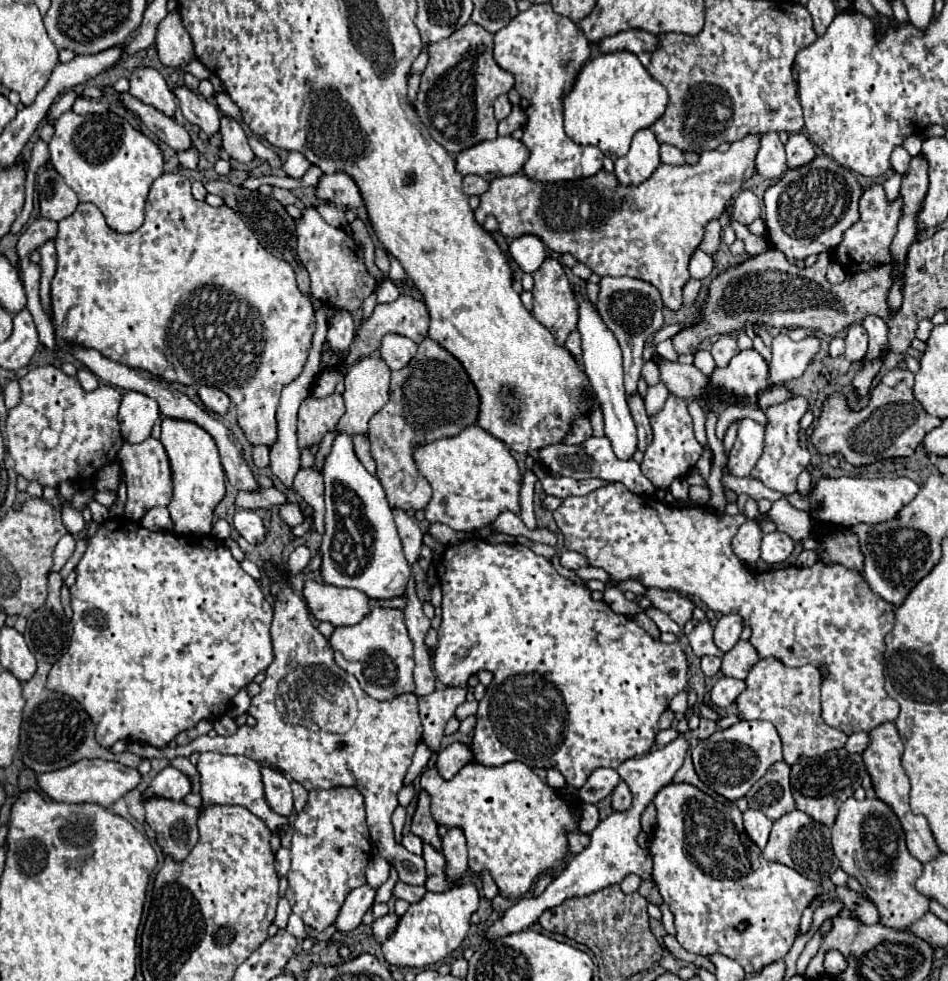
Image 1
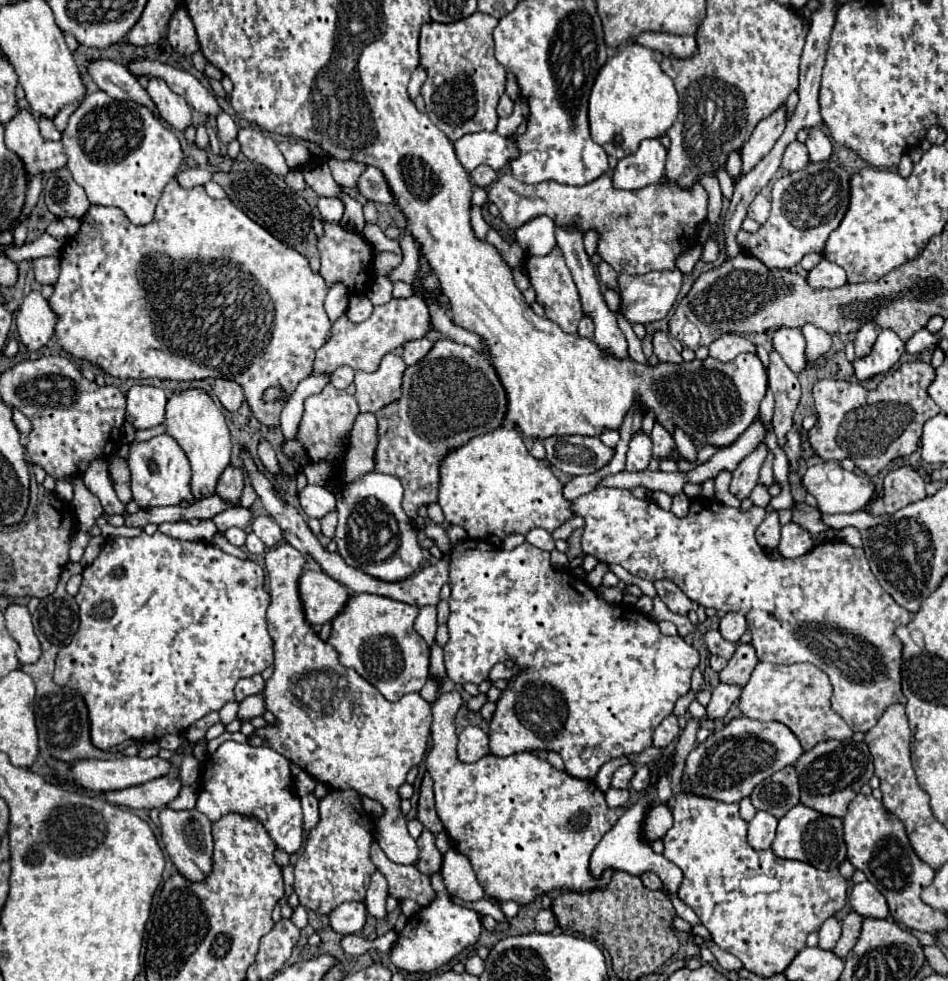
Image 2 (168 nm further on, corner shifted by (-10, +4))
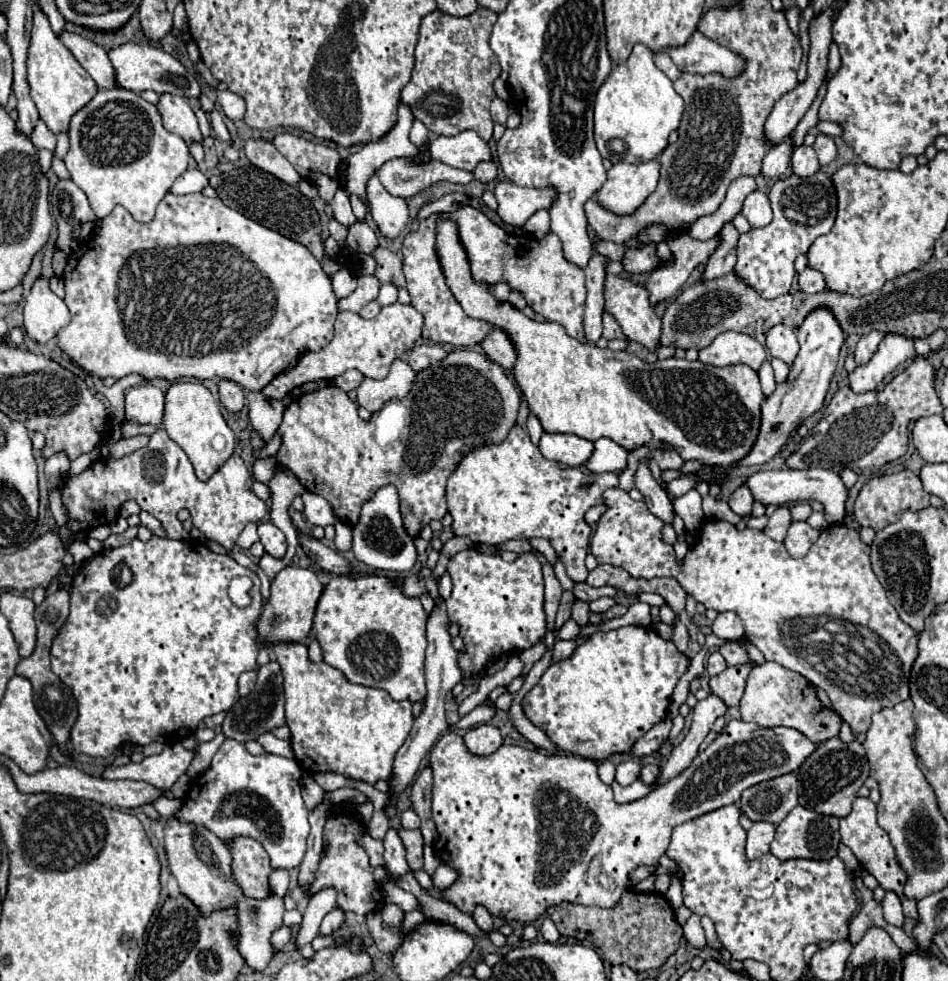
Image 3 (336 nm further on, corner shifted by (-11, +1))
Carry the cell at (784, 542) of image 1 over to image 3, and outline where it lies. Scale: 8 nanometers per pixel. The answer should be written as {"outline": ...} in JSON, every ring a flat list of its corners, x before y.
{"outline":[[794,521,788,529,788,535,784,539,786,551,792,557,804,557,808,553,808,549,816,543,820,531,816,531,814,527,810,527,806,521]]}

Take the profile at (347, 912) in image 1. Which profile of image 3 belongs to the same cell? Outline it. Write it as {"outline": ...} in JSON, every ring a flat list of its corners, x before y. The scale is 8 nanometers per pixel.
{"outline":[[334,909,330,911,324,919,322,919,322,925,320,925,320,935,332,935,336,929,340,929,344,921,344,913,340,909]]}

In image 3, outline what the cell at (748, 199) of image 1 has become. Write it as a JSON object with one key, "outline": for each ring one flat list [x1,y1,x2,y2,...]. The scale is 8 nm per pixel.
{"outline":[[752,191,744,205,742,205,742,211,740,211,748,223,752,227,766,227,770,221,772,221,772,207,770,207,770,199,760,193,760,191]]}

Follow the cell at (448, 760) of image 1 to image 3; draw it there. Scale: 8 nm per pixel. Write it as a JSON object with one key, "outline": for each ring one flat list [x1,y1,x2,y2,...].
{"outline":[[476,725,464,735,464,743,474,755,492,755,502,745,502,735,494,725]]}

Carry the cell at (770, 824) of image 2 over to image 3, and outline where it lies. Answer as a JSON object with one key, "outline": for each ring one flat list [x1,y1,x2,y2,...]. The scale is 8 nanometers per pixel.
{"outline":[[766,821,752,825,752,829,748,831,748,841,746,841,746,857,750,861,754,861,770,851,774,831,776,831,776,827,772,823,766,823]]}

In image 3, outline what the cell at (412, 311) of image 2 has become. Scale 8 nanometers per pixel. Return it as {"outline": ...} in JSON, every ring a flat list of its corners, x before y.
{"outline":[[392,303,388,307,382,307,380,313,372,319,364,319,358,313,342,311,336,317,332,341,316,353,314,351,300,353,296,365,278,373,262,391,266,397,282,399,298,385,310,381,334,379,348,369,358,369,360,373,372,379,384,379,390,371,392,361,414,347,414,343,420,339,420,331,422,331,422,315,412,305]]}

